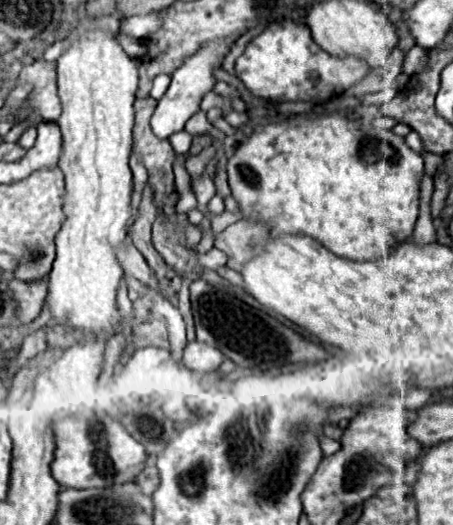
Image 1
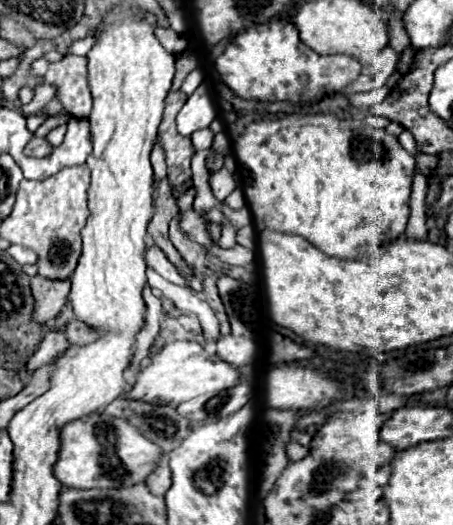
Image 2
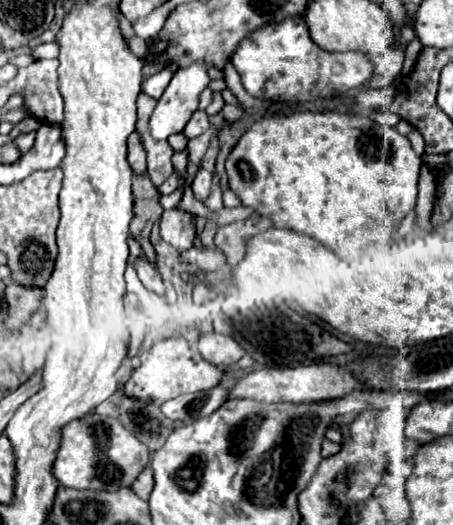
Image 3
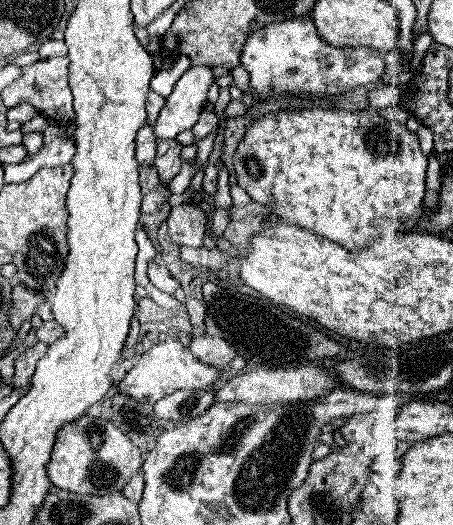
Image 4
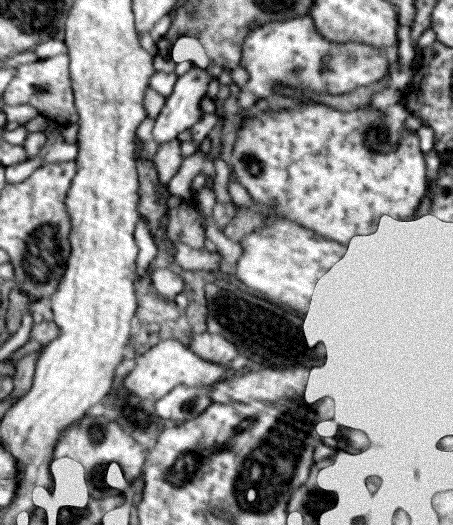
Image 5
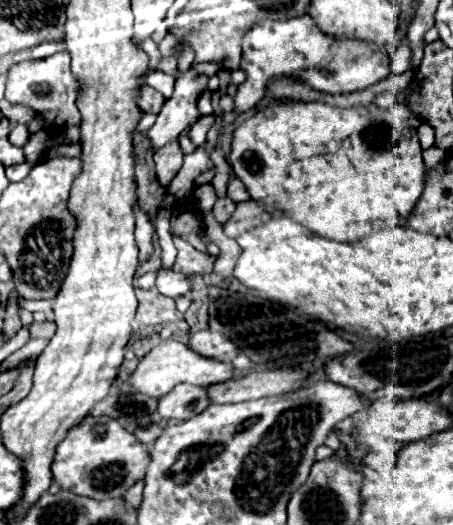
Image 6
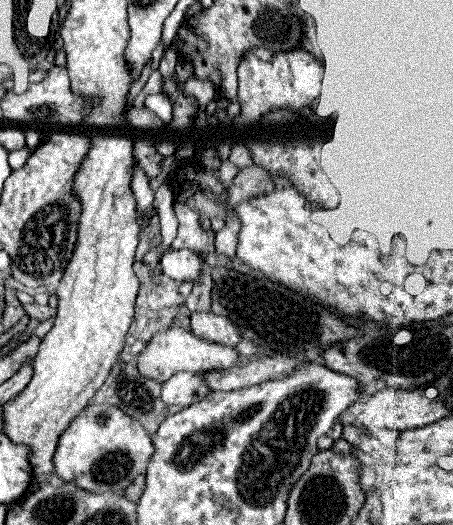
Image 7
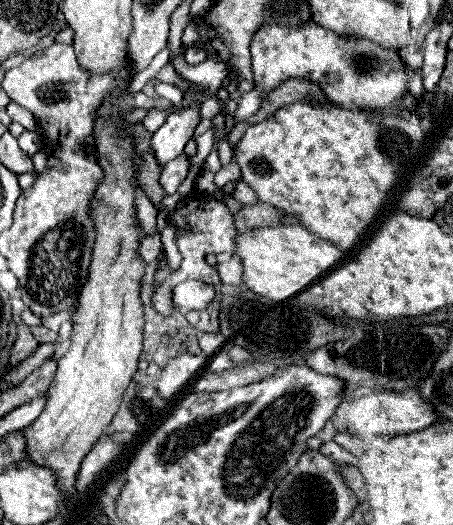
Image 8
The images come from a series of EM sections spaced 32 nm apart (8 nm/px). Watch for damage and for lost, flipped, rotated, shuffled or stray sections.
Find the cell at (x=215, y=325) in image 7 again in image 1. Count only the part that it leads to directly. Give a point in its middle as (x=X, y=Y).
(x=198, y=357)

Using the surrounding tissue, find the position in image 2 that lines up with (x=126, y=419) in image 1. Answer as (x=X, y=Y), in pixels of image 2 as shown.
(x=137, y=421)

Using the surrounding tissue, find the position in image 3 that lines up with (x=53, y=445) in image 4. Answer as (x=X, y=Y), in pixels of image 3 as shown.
(x=62, y=443)

